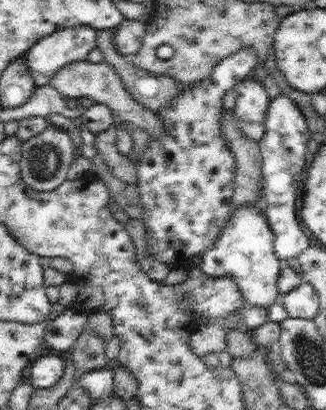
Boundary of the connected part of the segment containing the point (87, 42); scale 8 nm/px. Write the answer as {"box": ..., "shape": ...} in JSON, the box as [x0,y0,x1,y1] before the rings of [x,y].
{"box":[23,25,97,86],"shape":[[[84,25],[59,29],[35,42],[23,56],[36,86],[49,84],[63,66],[86,60],[97,46],[97,34],[91,26]]]}

